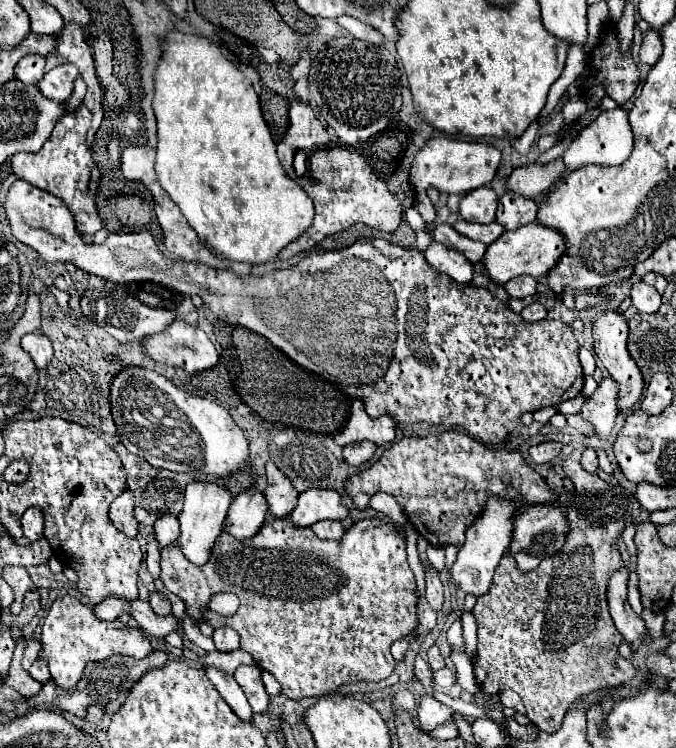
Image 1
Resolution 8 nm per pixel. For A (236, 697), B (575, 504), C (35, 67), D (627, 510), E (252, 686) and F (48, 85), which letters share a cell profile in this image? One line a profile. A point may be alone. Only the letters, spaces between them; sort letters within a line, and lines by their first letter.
A
B D
C
E
F

